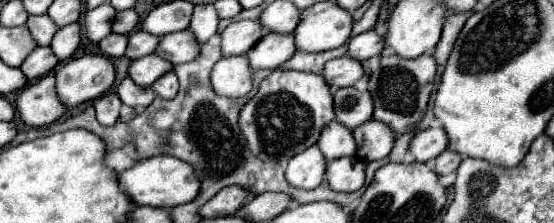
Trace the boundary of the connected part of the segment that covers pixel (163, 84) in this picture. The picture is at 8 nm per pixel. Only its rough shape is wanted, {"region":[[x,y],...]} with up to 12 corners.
{"region":[[170,71],[152,85],[162,99],[174,99],[178,79]]}

